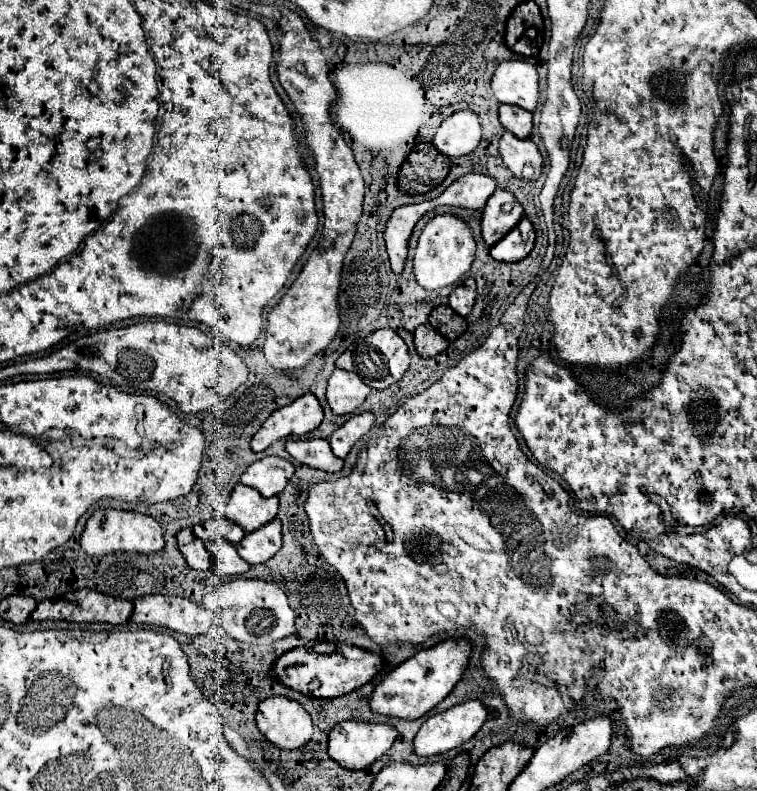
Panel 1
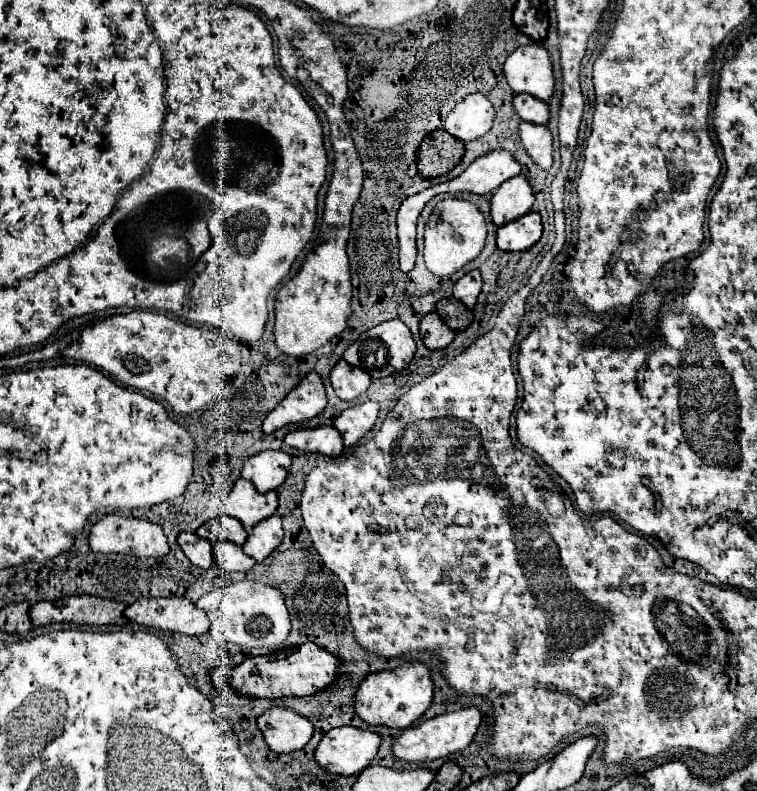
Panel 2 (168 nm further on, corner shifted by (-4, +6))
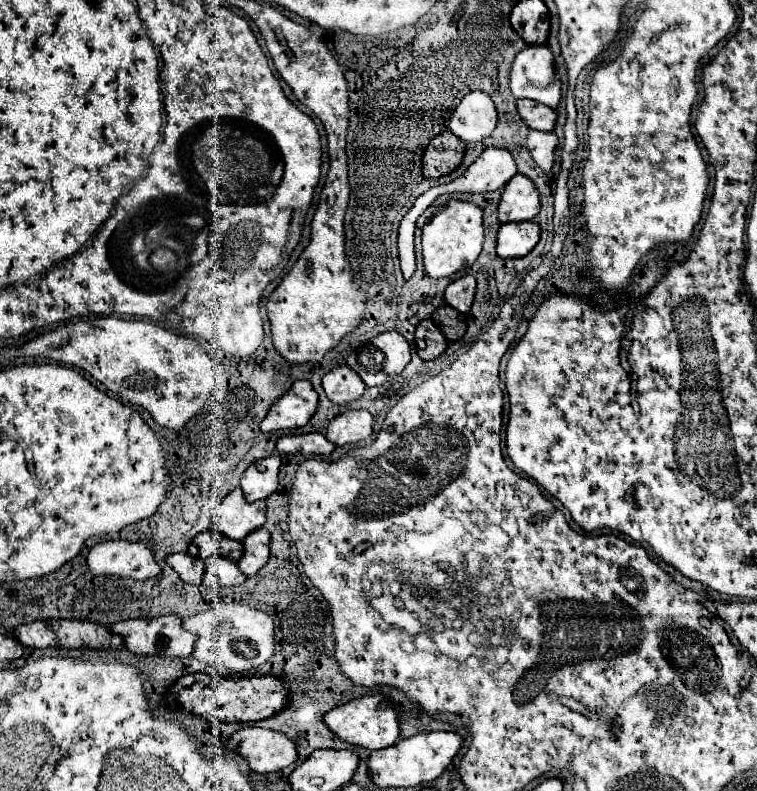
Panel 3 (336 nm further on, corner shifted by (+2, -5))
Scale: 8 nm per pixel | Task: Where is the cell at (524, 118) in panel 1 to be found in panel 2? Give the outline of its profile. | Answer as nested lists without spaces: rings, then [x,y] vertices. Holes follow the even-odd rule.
[[[517,94],[513,98],[513,106],[517,110],[517,114],[521,116],[521,120],[525,122],[533,122],[533,124],[547,124],[549,122],[549,104],[529,96],[529,94]]]

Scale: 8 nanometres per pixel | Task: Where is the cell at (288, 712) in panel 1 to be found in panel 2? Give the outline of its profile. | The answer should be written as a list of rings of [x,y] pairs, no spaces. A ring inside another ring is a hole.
[[[277,706],[269,708],[257,718],[257,728],[261,730],[269,750],[277,754],[301,750],[313,736],[313,726],[307,718]]]

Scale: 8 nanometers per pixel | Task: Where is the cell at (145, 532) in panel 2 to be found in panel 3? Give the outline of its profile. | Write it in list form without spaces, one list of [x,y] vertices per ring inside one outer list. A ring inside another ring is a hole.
[[[123,539],[97,543],[87,555],[87,565],[93,575],[125,575],[137,581],[161,573],[153,551],[145,543],[129,543]]]

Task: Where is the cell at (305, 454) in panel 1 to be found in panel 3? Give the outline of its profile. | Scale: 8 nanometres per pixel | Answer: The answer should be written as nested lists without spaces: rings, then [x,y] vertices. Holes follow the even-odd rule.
[[[321,433],[285,435],[277,441],[277,451],[281,455],[331,455],[333,449],[335,445]]]

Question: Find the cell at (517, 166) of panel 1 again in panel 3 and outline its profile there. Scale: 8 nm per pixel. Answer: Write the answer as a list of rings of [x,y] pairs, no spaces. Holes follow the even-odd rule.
[[[529,131],[527,135],[527,149],[531,153],[531,157],[535,159],[535,163],[545,171],[549,173],[551,165],[553,165],[553,151],[557,147],[557,135],[547,131]]]

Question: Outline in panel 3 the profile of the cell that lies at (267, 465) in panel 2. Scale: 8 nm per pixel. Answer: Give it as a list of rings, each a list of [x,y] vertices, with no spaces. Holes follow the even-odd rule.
[[[269,455],[245,469],[245,473],[241,475],[241,489],[249,503],[267,499],[277,489],[279,467],[281,467],[281,457]]]

